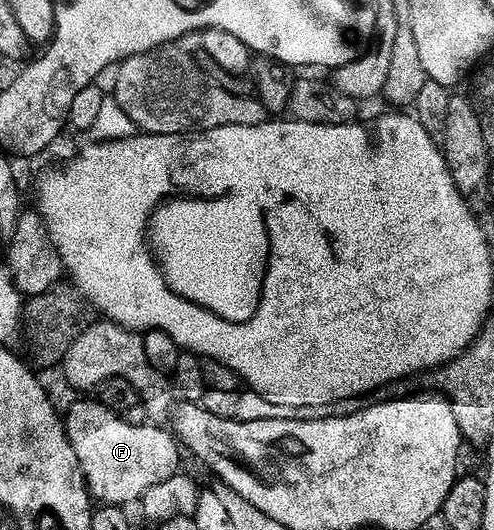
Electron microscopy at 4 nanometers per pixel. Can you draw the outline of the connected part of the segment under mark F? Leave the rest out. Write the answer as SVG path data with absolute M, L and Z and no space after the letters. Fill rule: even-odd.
M99 401L76 403L62 419L68 432L68 443L74 449L80 474L84 477L89 496L104 505L135 504L150 485L166 481L181 470L181 448L173 434L160 425L147 422L130 425Z

